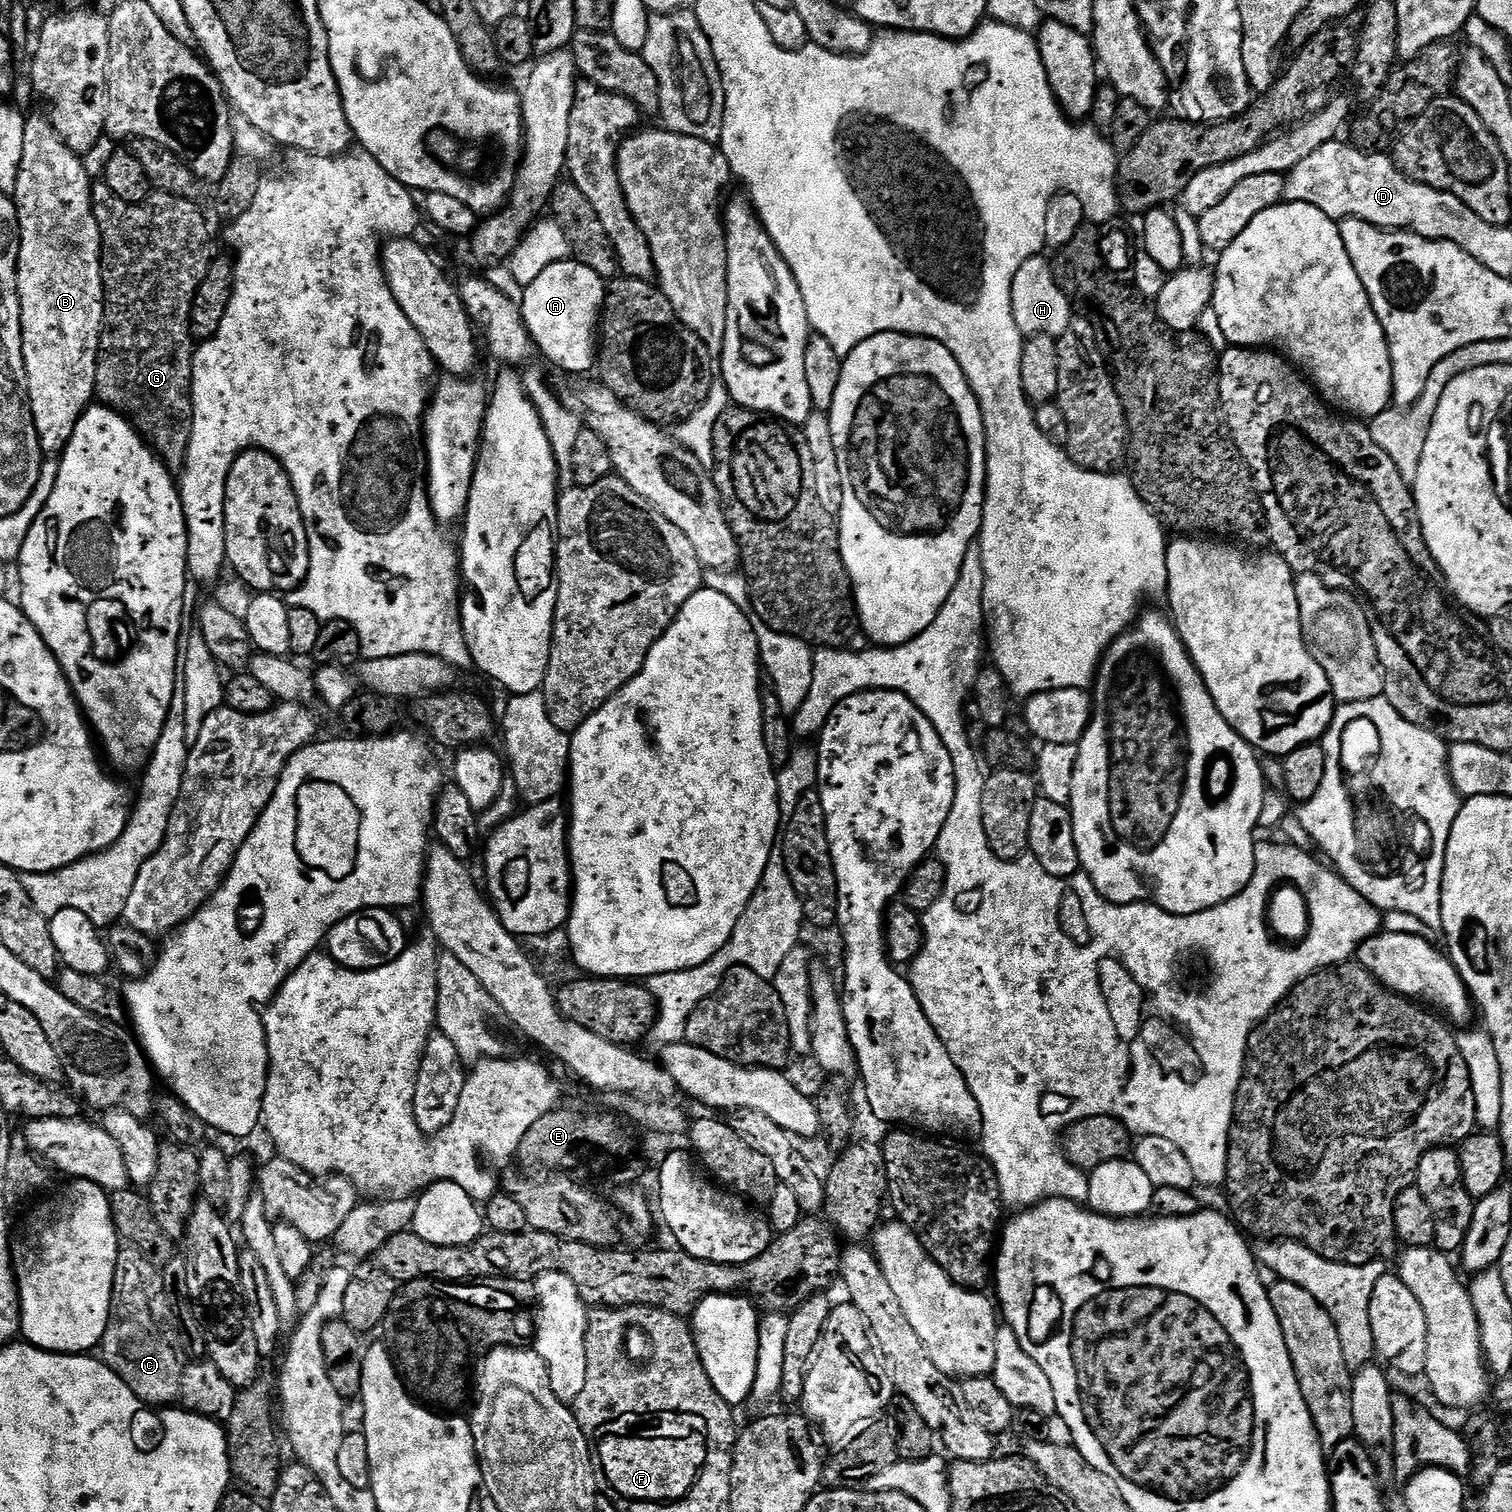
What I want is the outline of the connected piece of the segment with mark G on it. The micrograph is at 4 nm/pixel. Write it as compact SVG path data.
M103 182L92 185L92 209L101 236L104 329L96 359L96 396L105 408L123 414L148 447L176 474L184 467L192 433L194 337L190 314L194 294L202 286L214 252L208 249L208 220L196 200L149 191L140 203L128 204Z

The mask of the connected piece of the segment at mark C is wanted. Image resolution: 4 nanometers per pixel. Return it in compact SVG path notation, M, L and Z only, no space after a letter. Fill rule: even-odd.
M121 1247L112 1291L112 1309L102 1341L104 1363L114 1370L114 1374L118 1374L118 1378L122 1378L124 1387L132 1391L132 1394L145 1405L168 1404L164 1406L172 1406L180 1398L182 1374L186 1363L186 1357L180 1353L180 1340L182 1341L182 1332L178 1327L178 1316L171 1302L168 1301L161 1269L155 1268L136 1248Z

